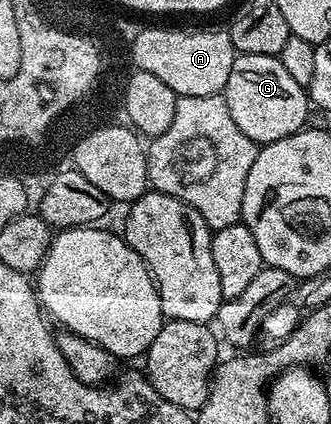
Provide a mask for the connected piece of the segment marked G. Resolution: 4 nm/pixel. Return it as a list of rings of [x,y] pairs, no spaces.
[[[236,55],[233,70],[229,70],[229,82],[223,87],[221,95],[227,101],[229,114],[233,114],[233,122],[241,126],[241,134],[259,146],[301,132],[308,123],[308,93],[285,71],[278,56]]]

